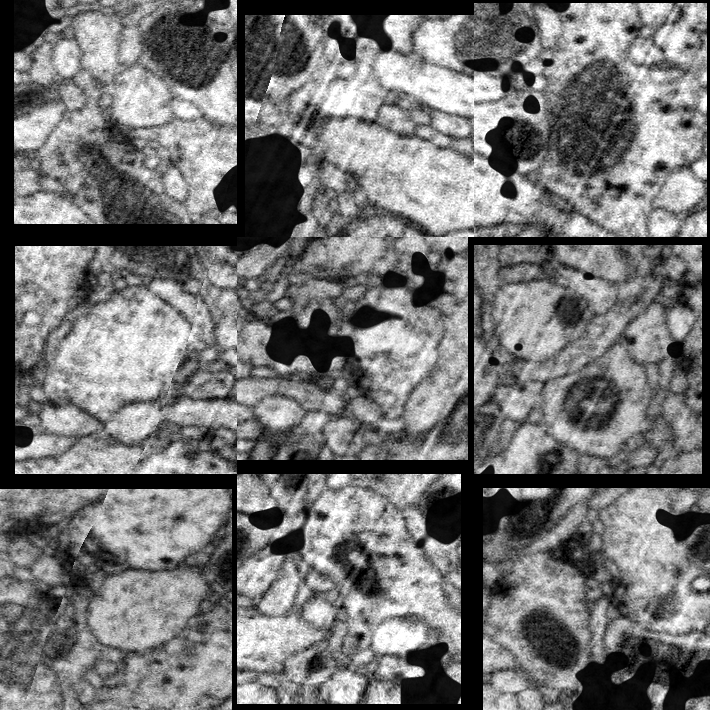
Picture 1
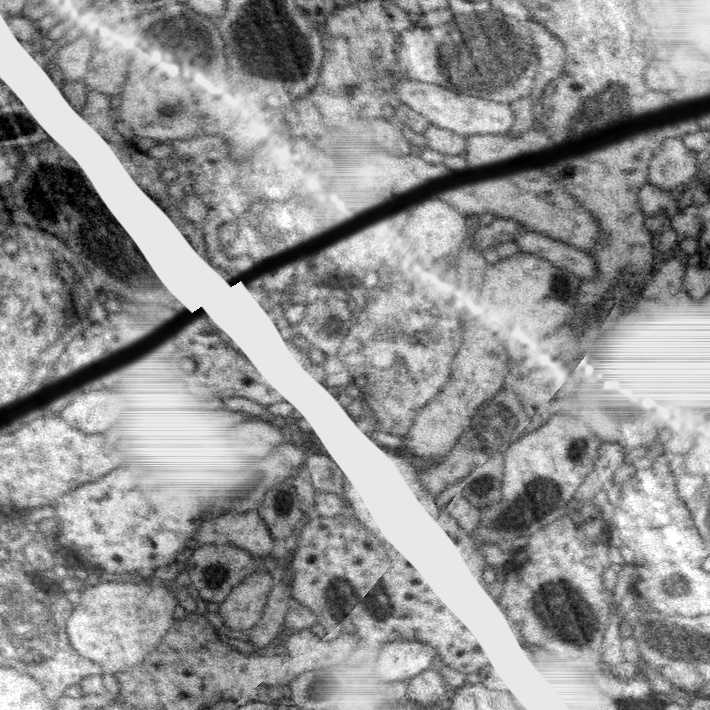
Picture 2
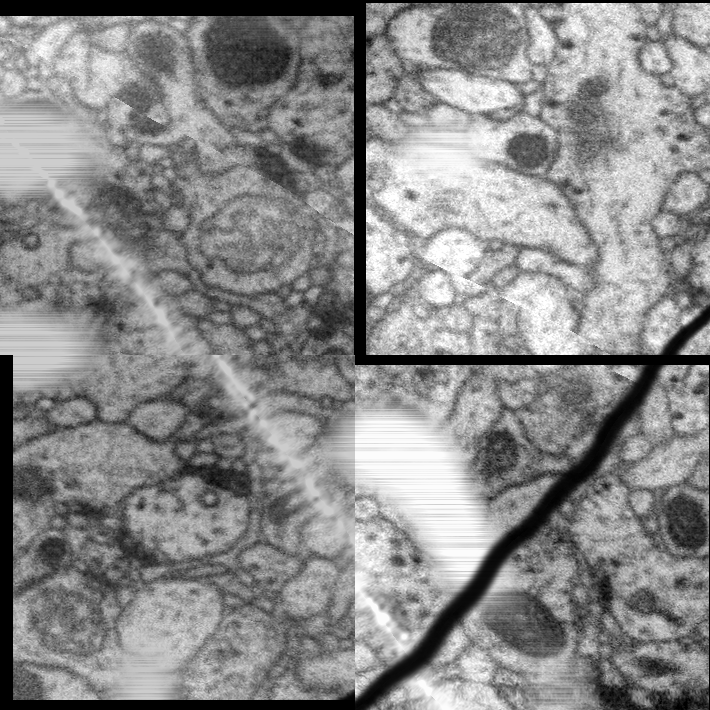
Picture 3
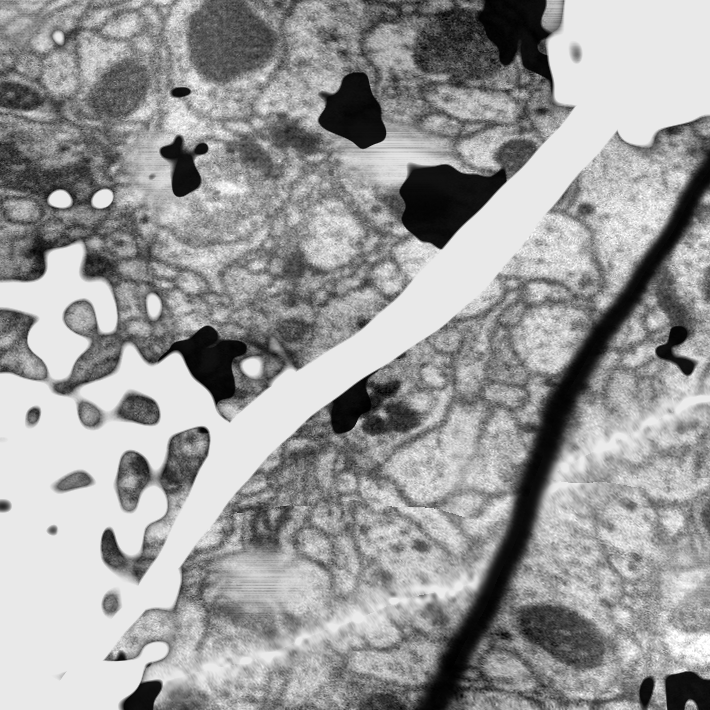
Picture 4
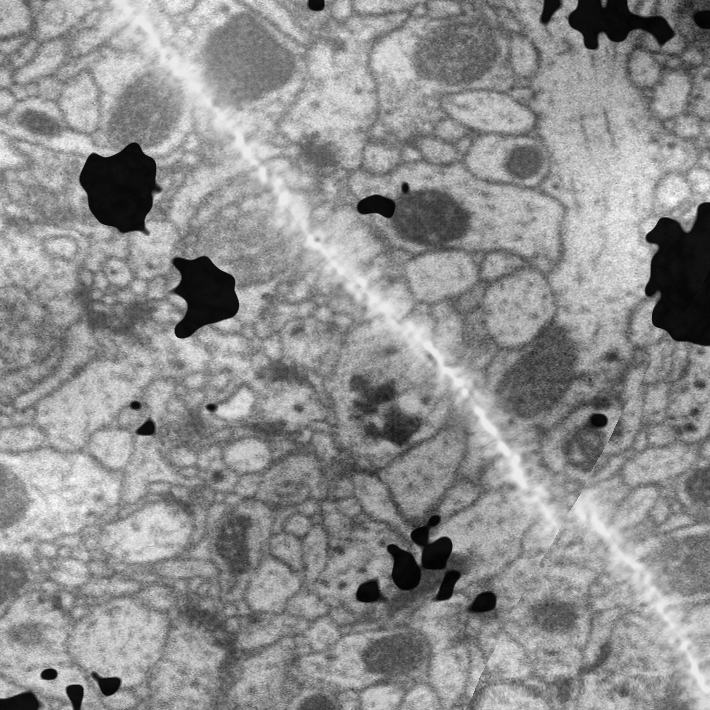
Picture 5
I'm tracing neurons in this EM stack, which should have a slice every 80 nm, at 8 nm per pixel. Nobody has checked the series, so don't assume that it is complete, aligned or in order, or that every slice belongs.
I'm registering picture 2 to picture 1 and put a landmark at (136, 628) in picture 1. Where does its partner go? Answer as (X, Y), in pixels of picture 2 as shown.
(119, 641)

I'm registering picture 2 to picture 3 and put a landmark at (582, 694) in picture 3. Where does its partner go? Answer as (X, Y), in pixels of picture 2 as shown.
(615, 674)

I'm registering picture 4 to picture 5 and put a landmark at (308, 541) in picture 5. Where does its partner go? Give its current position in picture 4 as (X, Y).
(340, 535)

